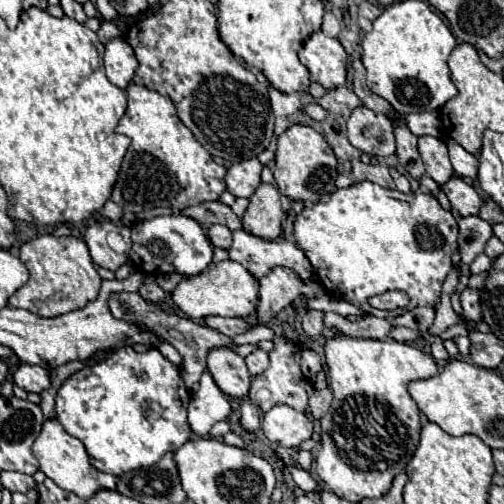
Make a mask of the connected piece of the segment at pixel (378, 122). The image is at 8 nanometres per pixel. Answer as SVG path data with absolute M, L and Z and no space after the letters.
M356 107L347 121L347 137L350 143L368 155L394 155L394 127L392 121L374 113L368 107Z

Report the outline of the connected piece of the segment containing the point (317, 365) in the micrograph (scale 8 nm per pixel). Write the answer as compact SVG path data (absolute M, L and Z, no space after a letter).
M312 349L302 350L301 370L307 379L314 381L317 373L322 370L321 357Z

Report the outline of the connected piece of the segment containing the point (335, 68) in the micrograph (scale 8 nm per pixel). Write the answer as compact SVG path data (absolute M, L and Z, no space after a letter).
M322 31L312 33L304 41L298 57L308 67L310 79L324 89L336 89L346 83L348 55L338 39L332 39Z

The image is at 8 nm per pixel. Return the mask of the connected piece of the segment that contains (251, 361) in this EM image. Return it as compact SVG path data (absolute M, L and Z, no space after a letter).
M260 349L254 351L254 353L250 353L246 357L246 365L248 365L248 371L250 371L252 377L260 375L268 367L268 353L266 351L260 351Z

